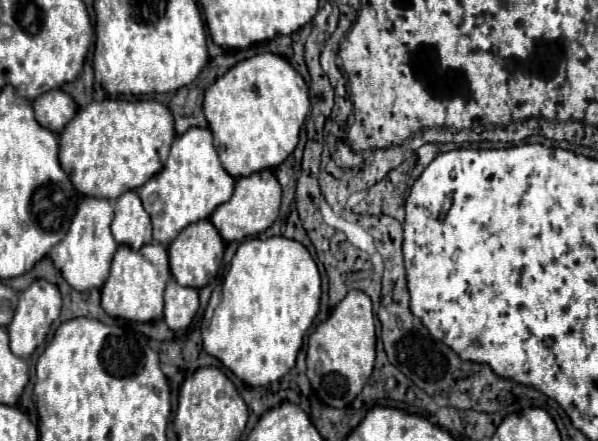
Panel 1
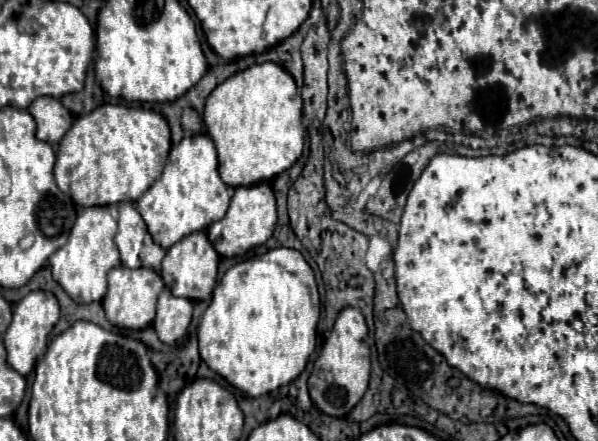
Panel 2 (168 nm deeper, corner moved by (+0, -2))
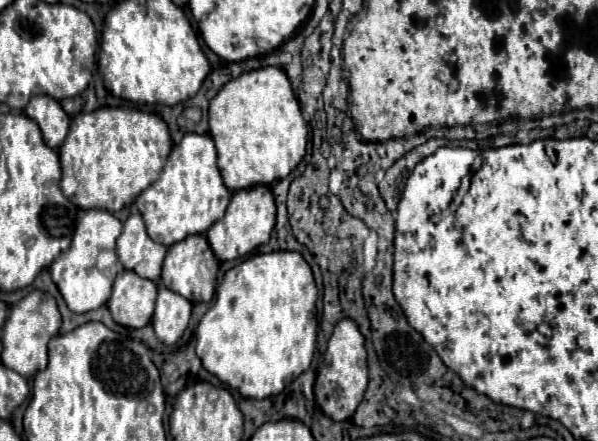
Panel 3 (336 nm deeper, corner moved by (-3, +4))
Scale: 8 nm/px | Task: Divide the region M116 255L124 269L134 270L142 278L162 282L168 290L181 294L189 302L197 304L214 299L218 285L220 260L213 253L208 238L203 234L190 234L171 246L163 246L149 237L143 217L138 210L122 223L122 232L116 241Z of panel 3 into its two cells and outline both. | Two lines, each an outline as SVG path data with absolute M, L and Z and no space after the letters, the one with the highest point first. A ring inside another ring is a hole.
M138 210L122 223L122 232L116 241L116 255L124 269L134 270L142 278L160 282L162 265L168 247L155 242L145 229Z
M190 234L181 241L168 246L167 254L162 265L160 282L168 290L181 294L189 302L197 304L214 299L218 285L218 269L220 260L213 253L208 238L203 234Z

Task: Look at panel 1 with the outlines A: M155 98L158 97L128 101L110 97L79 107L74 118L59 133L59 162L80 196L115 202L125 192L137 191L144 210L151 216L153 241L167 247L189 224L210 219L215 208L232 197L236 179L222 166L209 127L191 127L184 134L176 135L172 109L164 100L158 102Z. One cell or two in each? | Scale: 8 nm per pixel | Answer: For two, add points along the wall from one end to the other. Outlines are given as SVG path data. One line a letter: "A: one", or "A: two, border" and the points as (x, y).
A: two, border (176, 135), (170, 144), (164, 165), (137, 190)

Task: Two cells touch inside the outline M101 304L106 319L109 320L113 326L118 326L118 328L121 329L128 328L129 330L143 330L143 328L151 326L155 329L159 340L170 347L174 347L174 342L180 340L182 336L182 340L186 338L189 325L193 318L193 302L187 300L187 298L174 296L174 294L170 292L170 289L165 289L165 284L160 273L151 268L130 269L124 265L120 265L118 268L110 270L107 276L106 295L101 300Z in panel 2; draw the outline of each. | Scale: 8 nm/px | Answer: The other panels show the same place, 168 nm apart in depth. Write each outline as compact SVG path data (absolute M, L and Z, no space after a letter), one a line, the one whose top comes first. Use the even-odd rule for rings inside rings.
M124 265L110 270L107 276L107 291L101 304L110 324L129 330L143 330L152 325L158 296L165 290L159 272L151 268L130 269Z
M165 289L156 305L156 313L151 327L156 331L159 340L170 347L176 340L186 338L193 318L193 302L187 298L174 296L170 289Z

